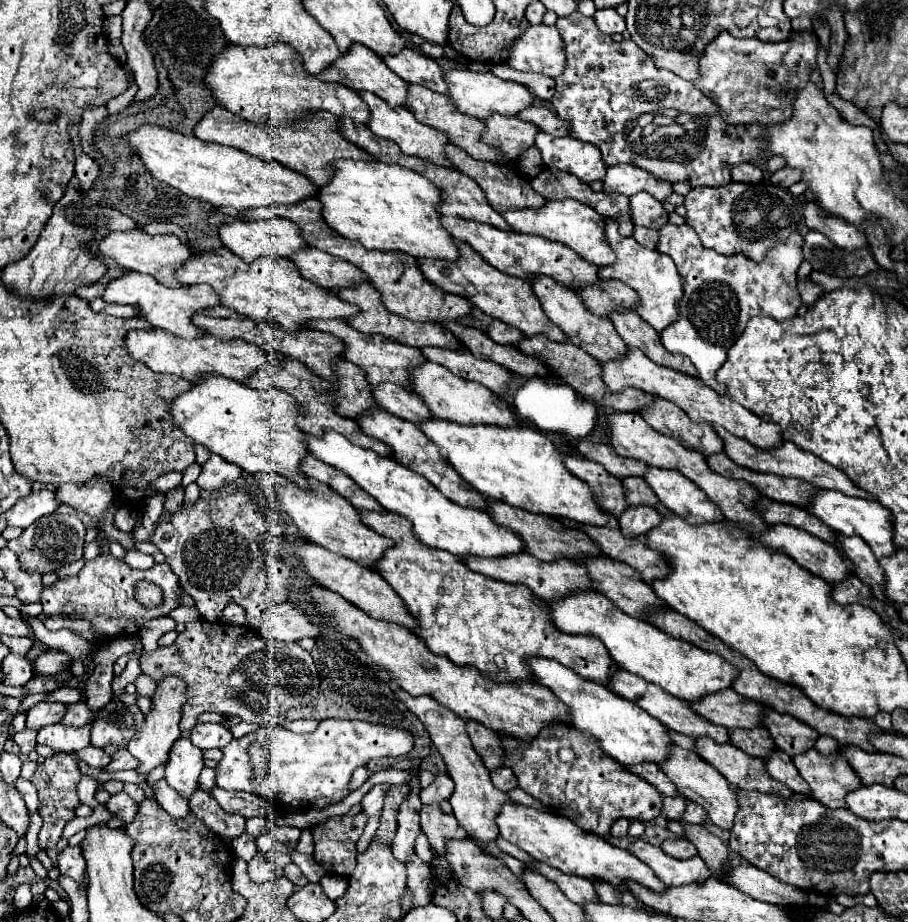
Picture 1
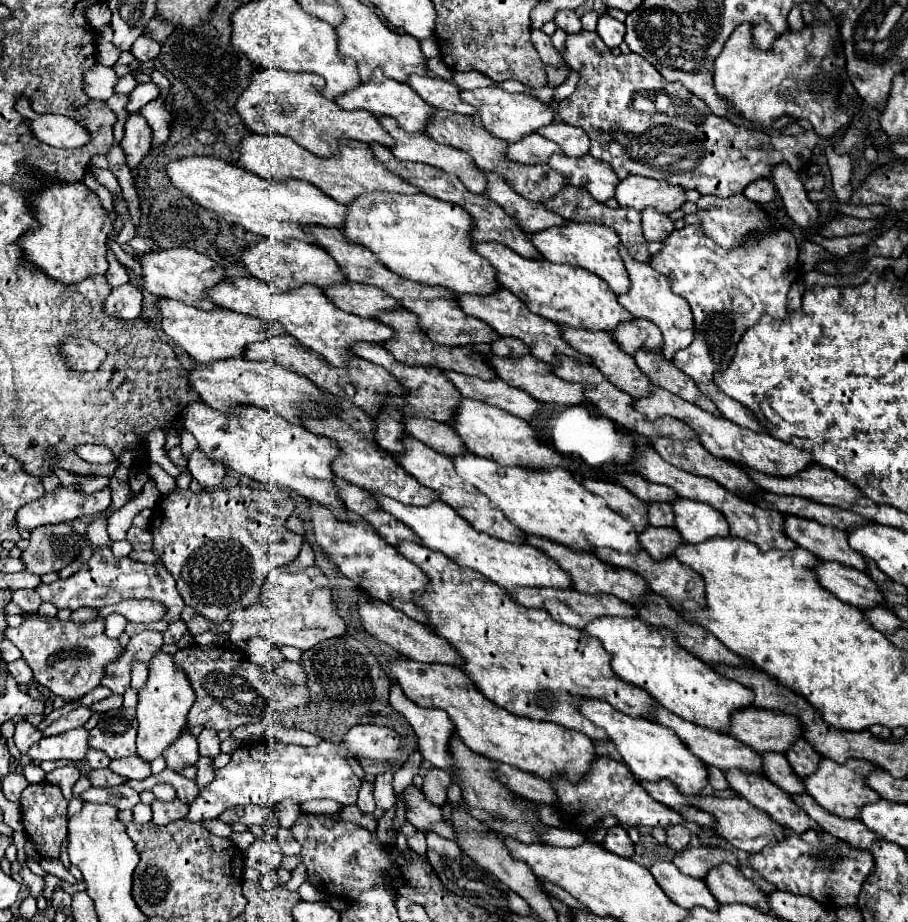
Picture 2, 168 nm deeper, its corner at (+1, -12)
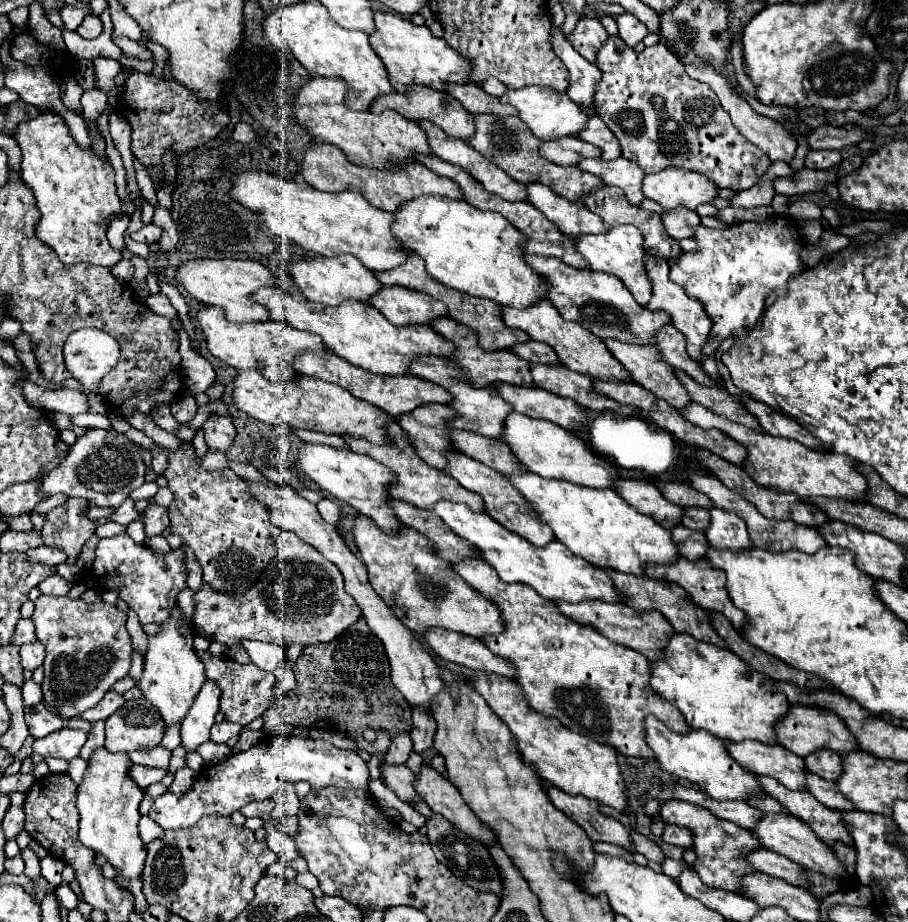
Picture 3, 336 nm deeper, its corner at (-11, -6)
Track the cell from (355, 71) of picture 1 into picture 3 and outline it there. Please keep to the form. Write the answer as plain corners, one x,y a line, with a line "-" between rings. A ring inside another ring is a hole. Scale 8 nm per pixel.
410,86
410,94
384,94
380,96
372,108
374,114
380,114
384,110
396,110
398,114
402,114
408,120
430,120
434,124
438,124
448,136
452,138
462,138
462,140
470,140
474,136
474,114
470,114
458,100
454,100
450,94
446,92
438,92
426,86

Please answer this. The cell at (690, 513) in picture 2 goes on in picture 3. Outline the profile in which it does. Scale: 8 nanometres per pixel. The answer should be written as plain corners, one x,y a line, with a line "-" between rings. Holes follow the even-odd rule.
710,508
710,516
712,520
706,530
706,536
712,548
730,552
748,552
748,548
754,548
742,518
720,508

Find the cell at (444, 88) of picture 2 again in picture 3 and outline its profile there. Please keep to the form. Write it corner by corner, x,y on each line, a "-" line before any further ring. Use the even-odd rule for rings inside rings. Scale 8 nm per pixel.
450,84
448,94
456,98
472,114
498,114
516,116
516,108
502,104
498,98
486,94
478,84

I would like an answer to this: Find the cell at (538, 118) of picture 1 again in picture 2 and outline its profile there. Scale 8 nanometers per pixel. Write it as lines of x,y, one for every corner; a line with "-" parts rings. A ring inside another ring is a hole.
554,122
554,124
548,124
542,130
538,130
538,134
556,142
562,148
562,152
568,156
588,154
590,140
582,128
576,128
576,126
564,124
564,122

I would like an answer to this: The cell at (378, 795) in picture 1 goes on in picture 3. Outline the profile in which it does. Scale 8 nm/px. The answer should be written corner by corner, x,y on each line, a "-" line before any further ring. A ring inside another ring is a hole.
398,734
396,738
392,738
392,744
388,748
388,754
384,758
384,762
392,762
392,764
404,764
408,760
408,754
412,752
412,740
410,734

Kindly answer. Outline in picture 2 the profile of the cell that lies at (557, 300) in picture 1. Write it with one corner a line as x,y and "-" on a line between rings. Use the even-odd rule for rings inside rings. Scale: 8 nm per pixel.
560,326
560,332
562,332
562,338
578,352
586,354
592,358
592,364
604,374
604,378
608,378
616,388
628,392
632,398
640,398
644,394
650,392
650,380
640,372
640,368
636,366
634,358
630,354
626,354
614,340
608,332
600,330
600,332
594,332
594,330
576,330
576,328
570,328
570,326

